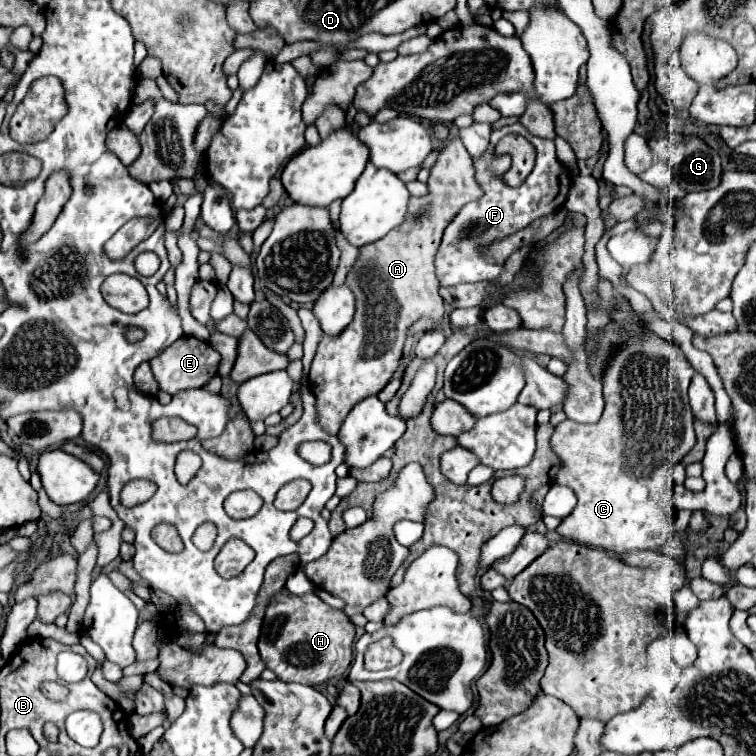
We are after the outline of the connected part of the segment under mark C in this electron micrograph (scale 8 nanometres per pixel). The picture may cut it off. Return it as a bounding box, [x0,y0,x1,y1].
[550,332,696,554]

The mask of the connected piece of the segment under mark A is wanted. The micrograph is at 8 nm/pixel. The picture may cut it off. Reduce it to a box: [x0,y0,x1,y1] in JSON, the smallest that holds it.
[308,138,482,434]

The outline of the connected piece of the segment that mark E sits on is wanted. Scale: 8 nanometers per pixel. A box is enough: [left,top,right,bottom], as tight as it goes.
[150,336,220,396]

